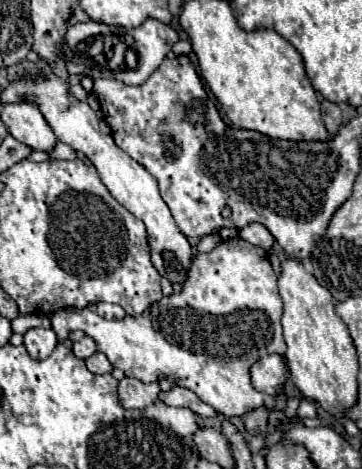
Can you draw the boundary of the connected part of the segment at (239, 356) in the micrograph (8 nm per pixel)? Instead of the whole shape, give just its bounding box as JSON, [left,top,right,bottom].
[54,237,286,419]

